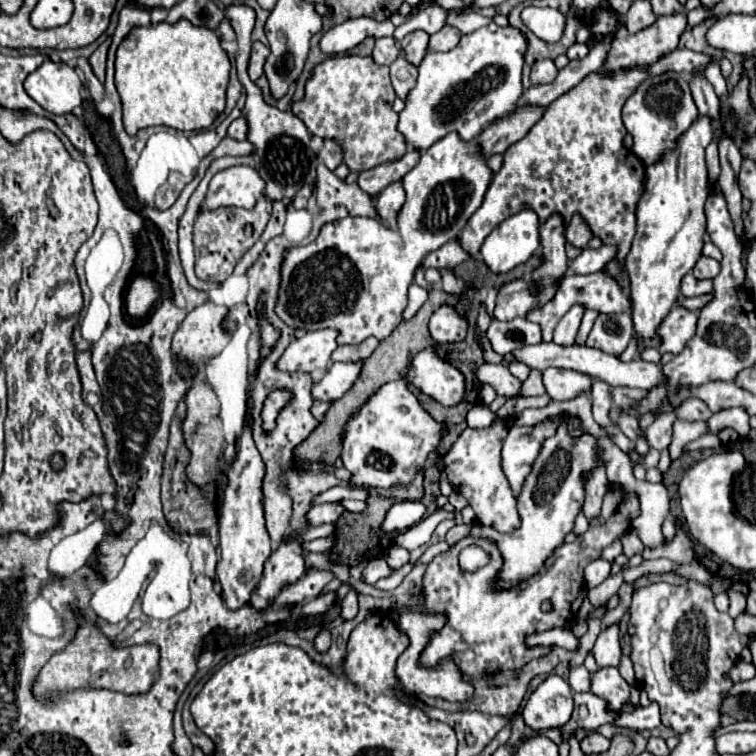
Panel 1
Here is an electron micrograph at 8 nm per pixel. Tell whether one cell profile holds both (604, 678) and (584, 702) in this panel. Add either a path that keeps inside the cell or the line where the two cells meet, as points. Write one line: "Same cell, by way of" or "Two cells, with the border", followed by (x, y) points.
Two cells, with the border (590, 690), (595, 695), (607, 700), (608, 708), (613, 711), (621, 709), (629, 700)

